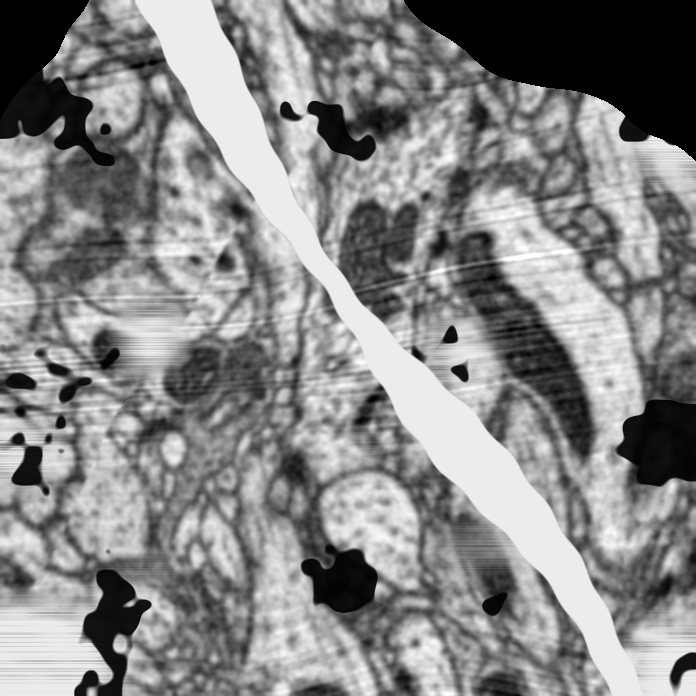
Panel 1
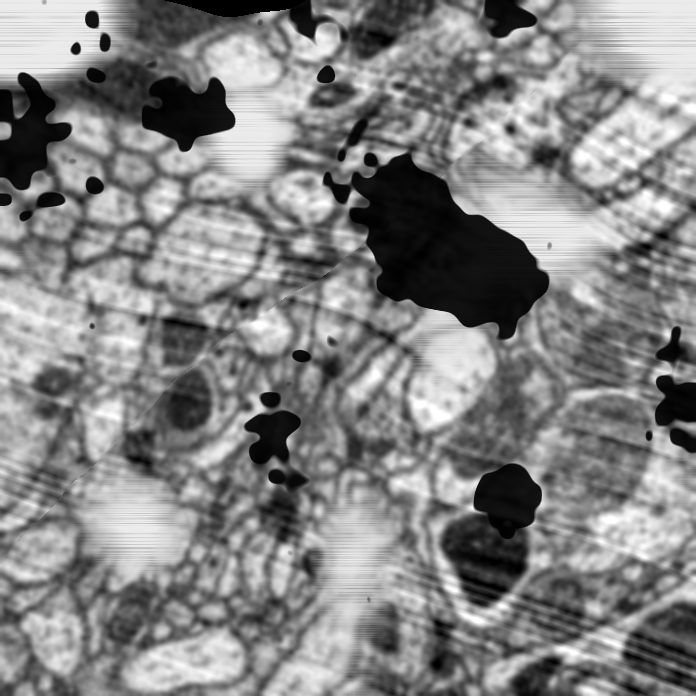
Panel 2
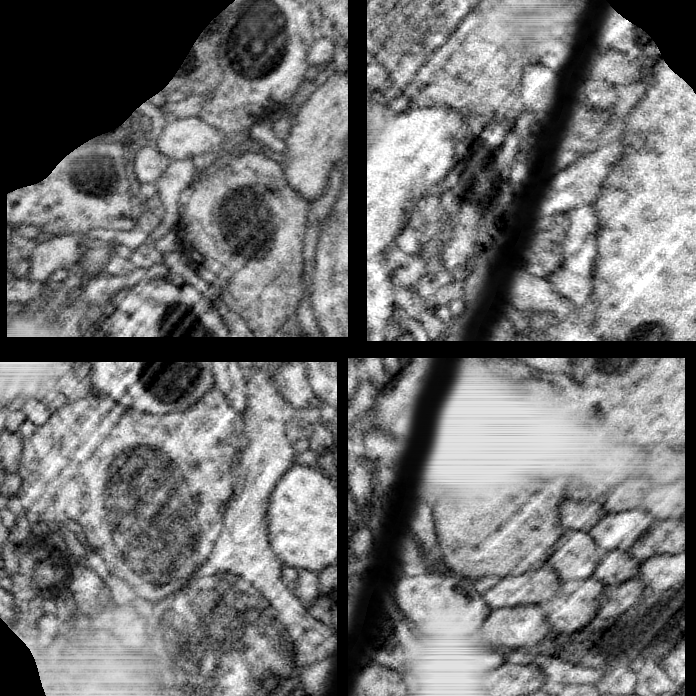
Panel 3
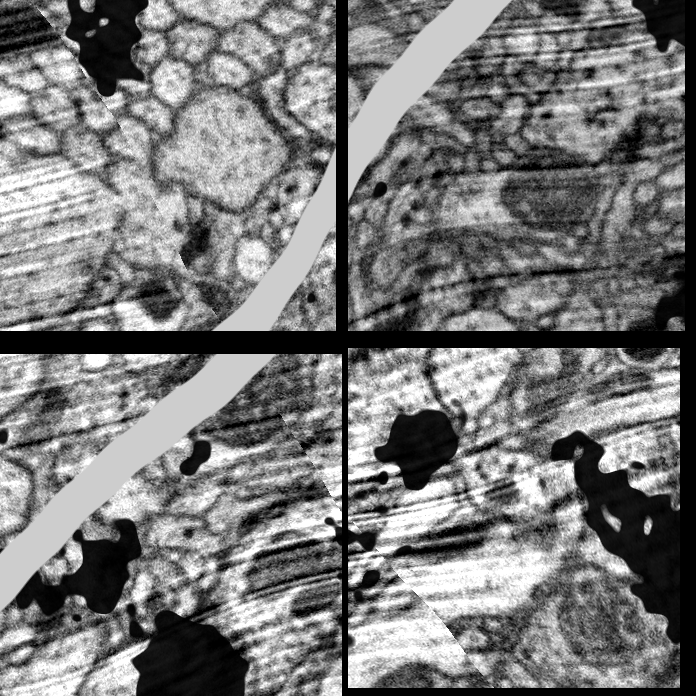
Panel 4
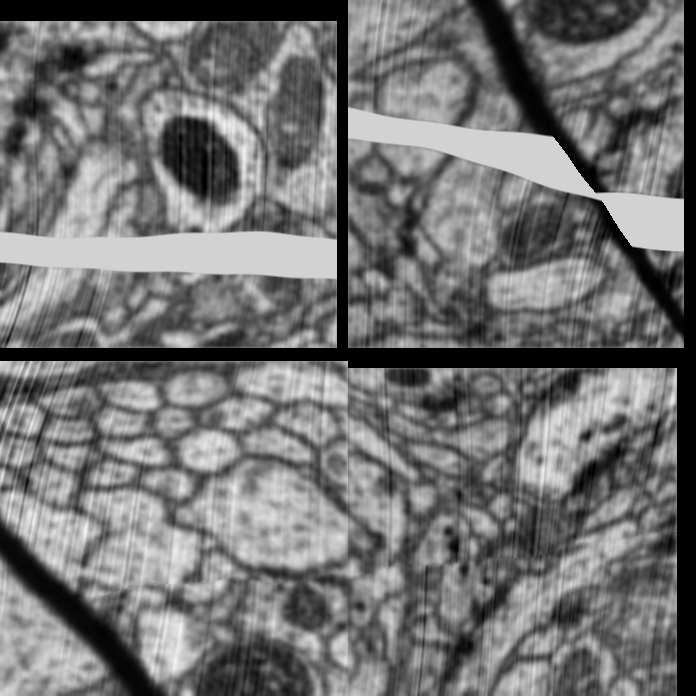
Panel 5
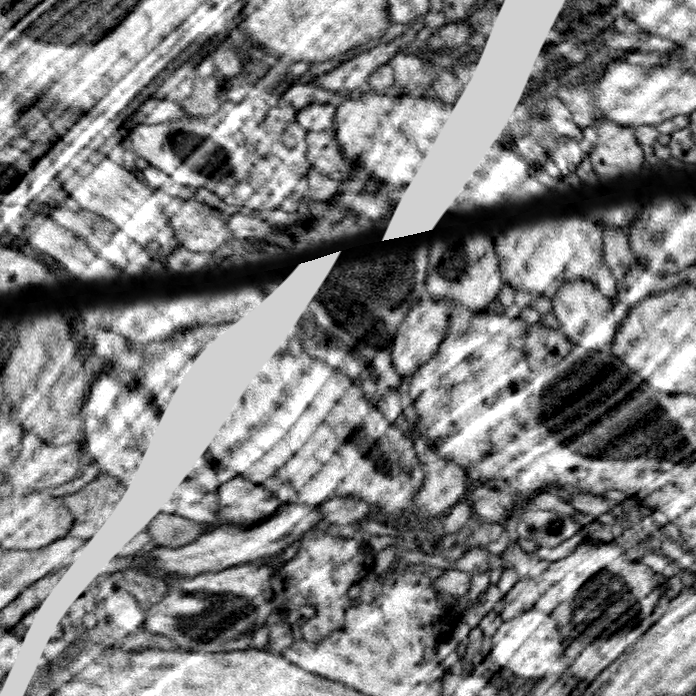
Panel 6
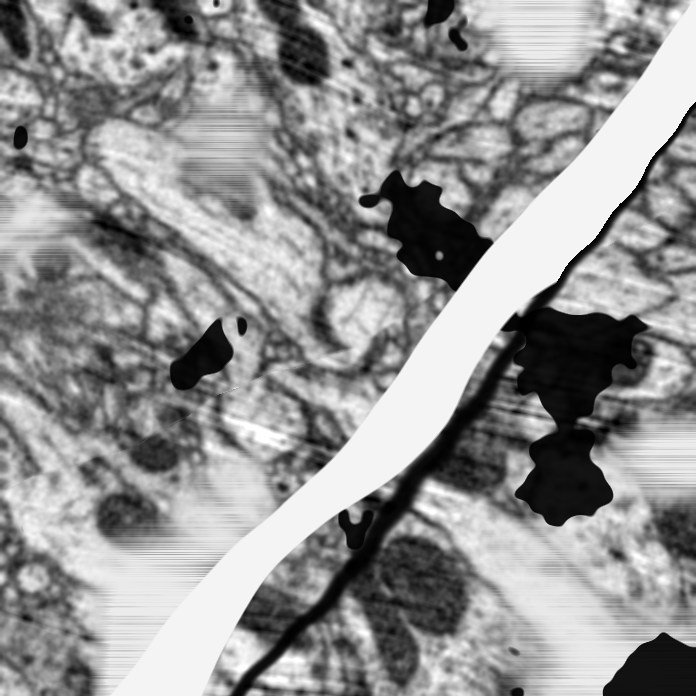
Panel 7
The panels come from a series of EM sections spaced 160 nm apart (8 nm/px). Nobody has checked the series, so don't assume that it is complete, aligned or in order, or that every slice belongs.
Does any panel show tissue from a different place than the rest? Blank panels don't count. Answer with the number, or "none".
6

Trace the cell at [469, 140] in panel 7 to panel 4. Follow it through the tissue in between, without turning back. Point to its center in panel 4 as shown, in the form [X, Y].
[365, 45]

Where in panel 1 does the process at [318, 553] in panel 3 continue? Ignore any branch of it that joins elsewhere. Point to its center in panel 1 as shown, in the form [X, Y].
[369, 518]

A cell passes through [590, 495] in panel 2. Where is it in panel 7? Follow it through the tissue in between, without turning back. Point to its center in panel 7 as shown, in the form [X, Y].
[33, 578]

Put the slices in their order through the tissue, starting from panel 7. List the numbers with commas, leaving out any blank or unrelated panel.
7, 1, 4, 5, 2, 3

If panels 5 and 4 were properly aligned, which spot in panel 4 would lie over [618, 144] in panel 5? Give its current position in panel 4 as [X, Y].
[261, 535]

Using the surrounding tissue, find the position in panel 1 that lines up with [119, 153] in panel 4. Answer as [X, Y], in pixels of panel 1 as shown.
[15, 396]

